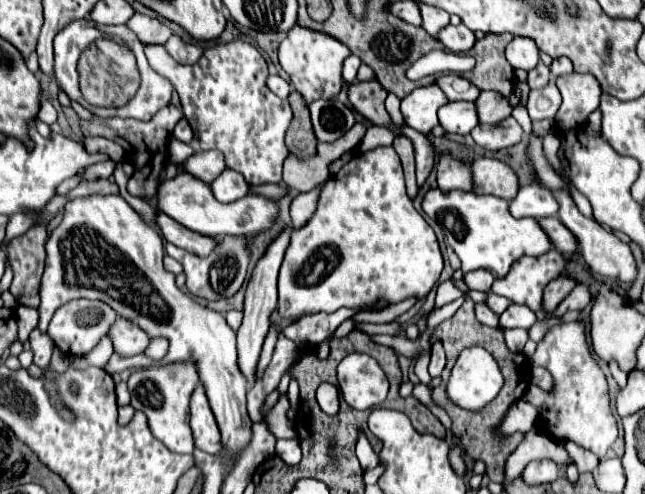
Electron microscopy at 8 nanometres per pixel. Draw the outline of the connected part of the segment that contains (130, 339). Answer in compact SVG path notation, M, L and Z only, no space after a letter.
M123 317L115 321L115 327L111 327L109 335L113 339L115 351L123 357L133 357L143 353L151 341L151 337L137 323L131 323L129 319Z

